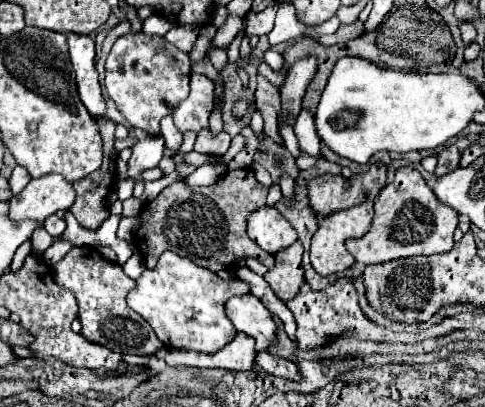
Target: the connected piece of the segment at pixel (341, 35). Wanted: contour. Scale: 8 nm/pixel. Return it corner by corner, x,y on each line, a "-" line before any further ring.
358,20
353,24
341,24
338,30
332,35
312,35
310,37
325,46
331,46
355,39
363,33
363,28
364,23

